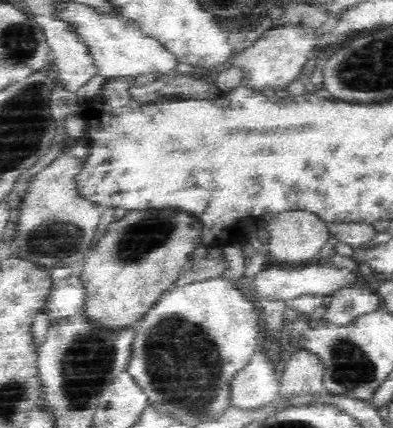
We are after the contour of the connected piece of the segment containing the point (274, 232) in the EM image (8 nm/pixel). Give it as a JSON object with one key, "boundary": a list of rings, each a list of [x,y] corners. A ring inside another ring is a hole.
{"boundary":[[[296,209],[276,213],[267,226],[270,233],[269,258],[286,266],[301,266],[319,258],[320,252],[330,238],[326,221],[311,210]]]}

